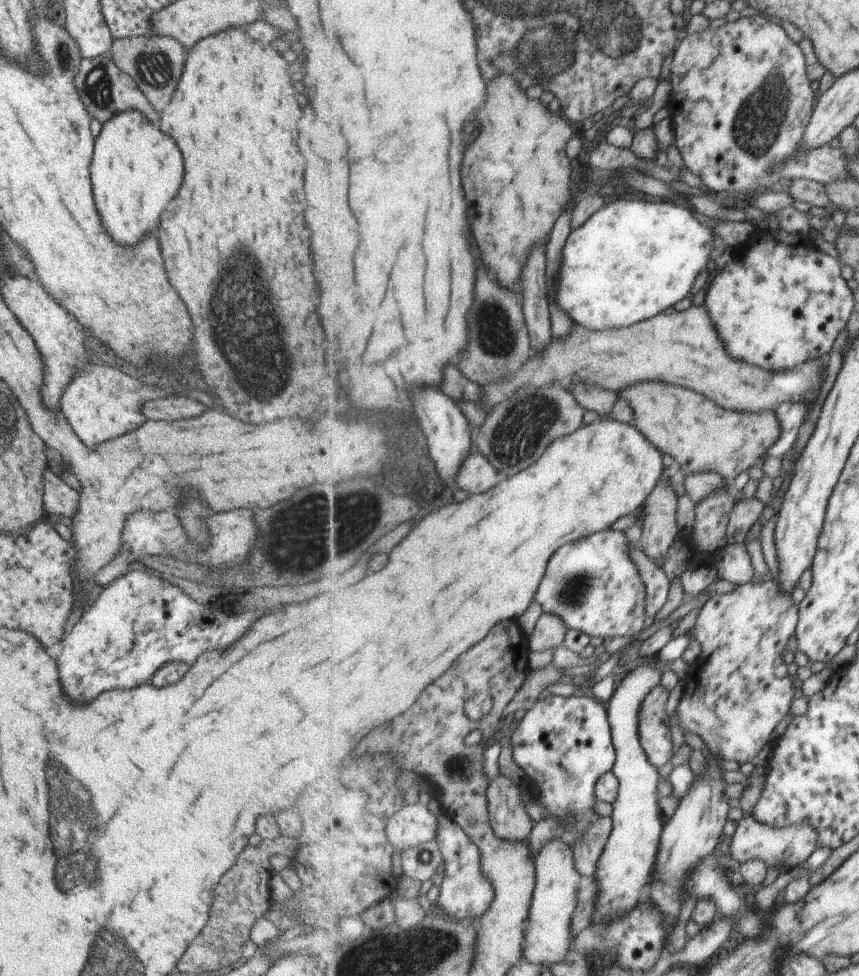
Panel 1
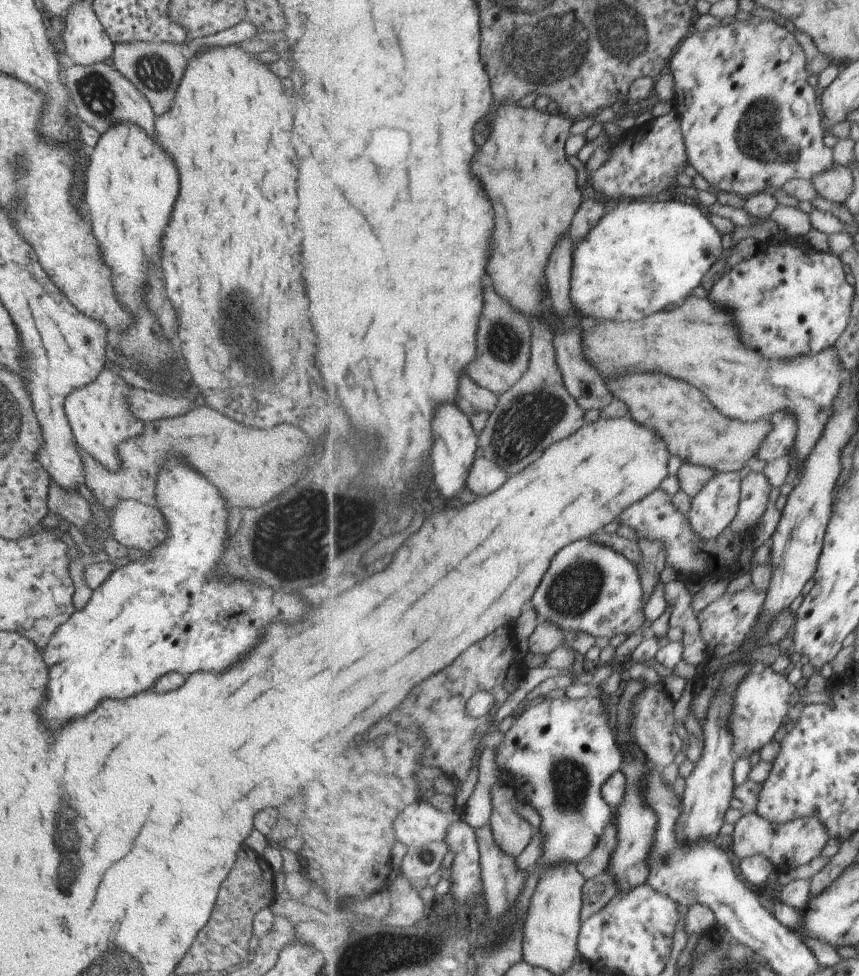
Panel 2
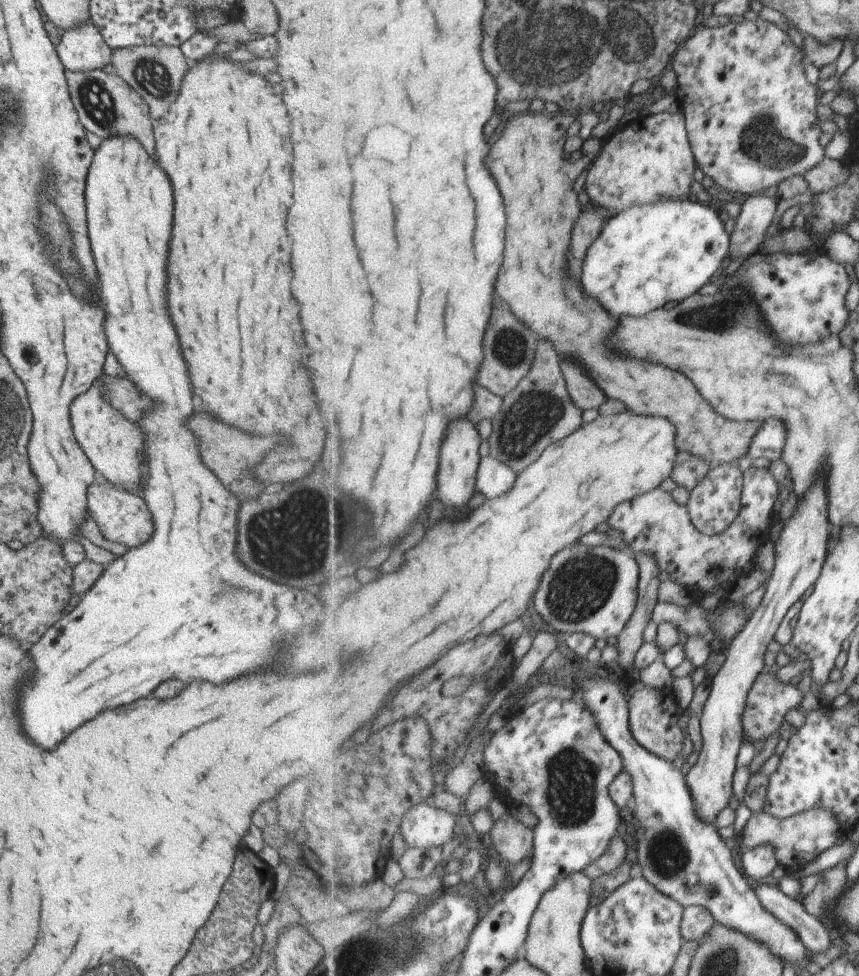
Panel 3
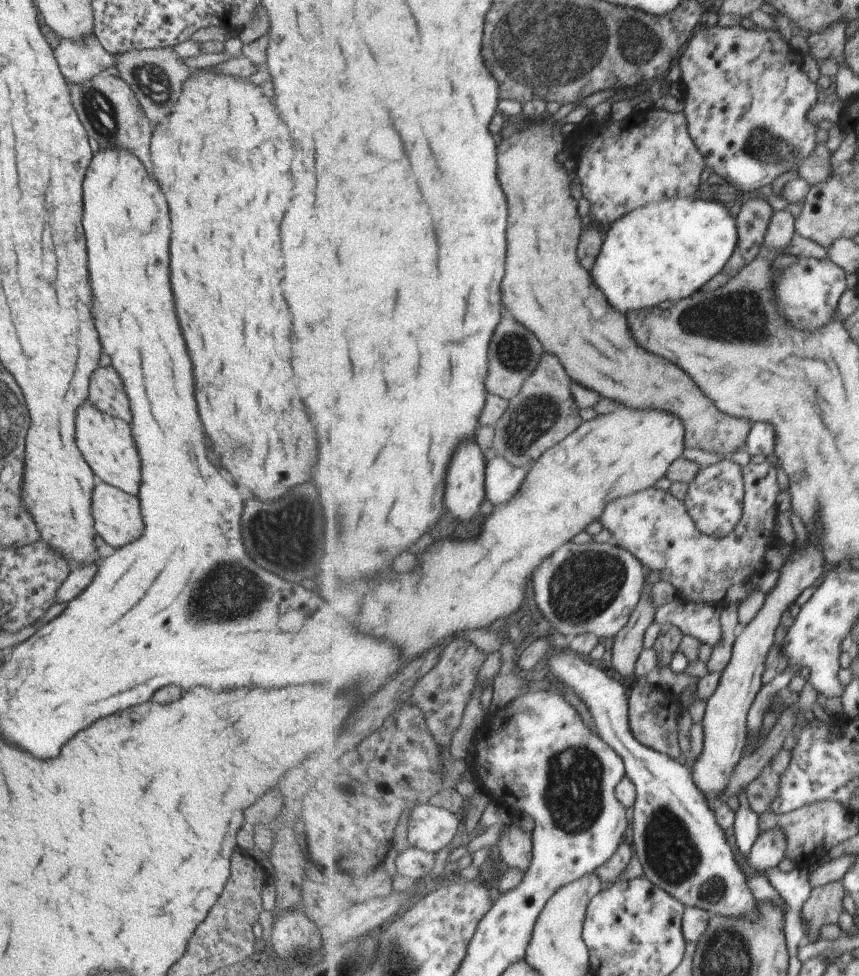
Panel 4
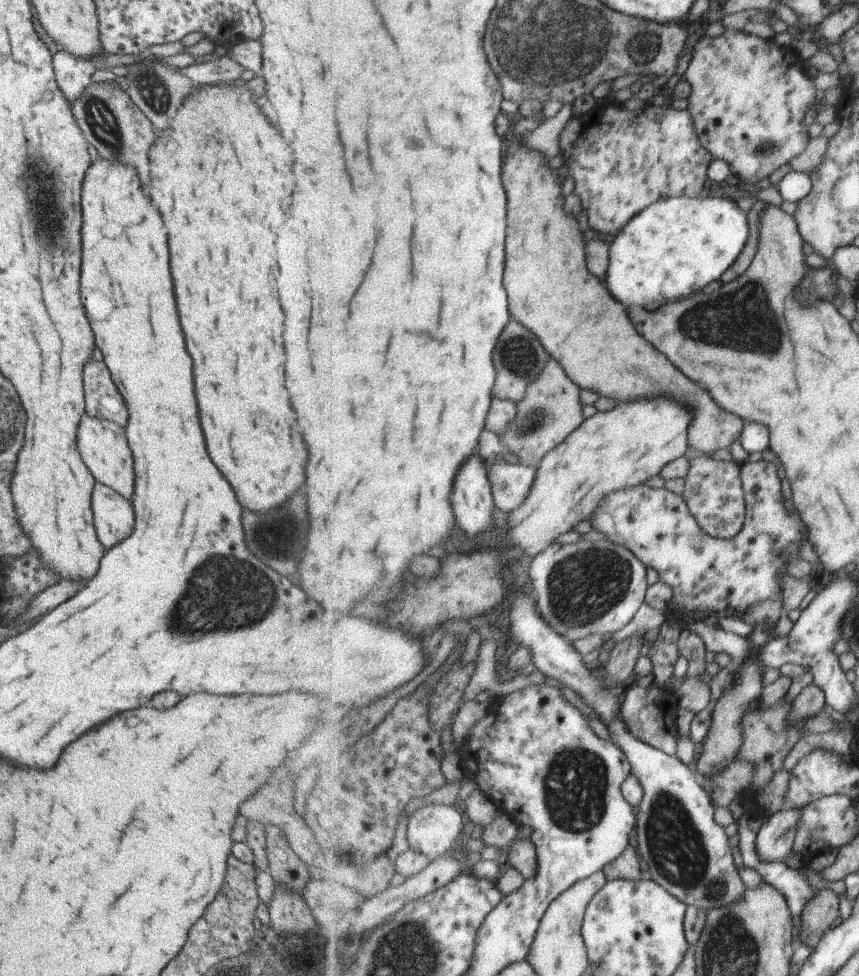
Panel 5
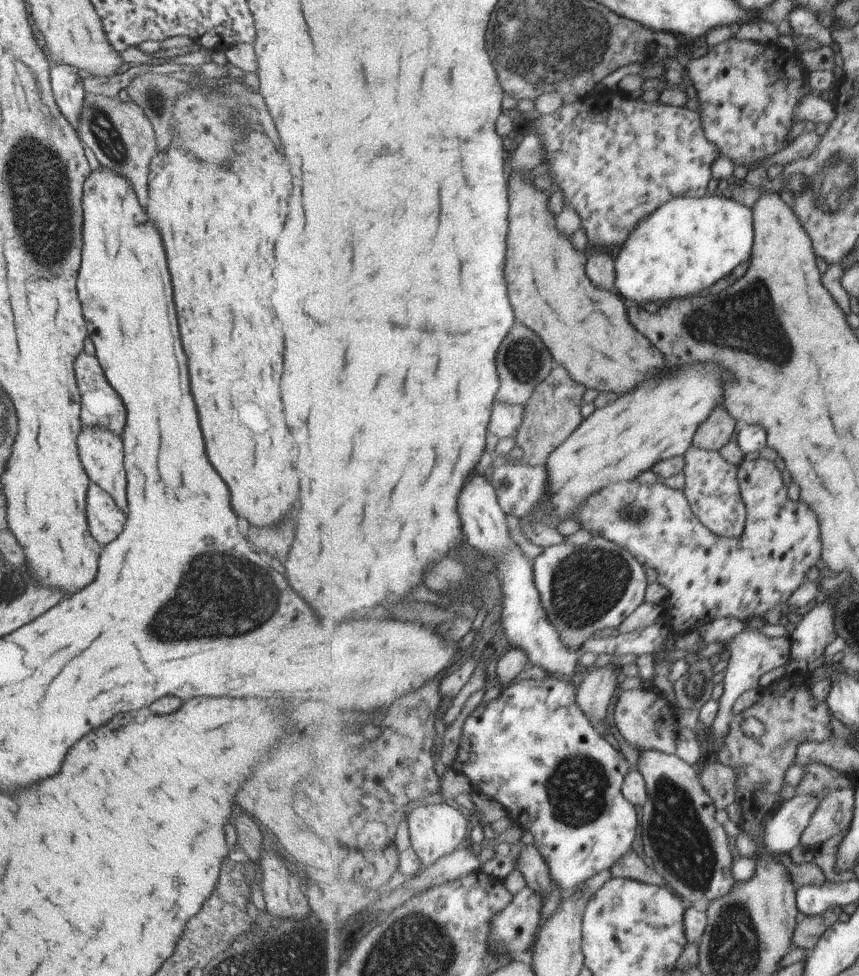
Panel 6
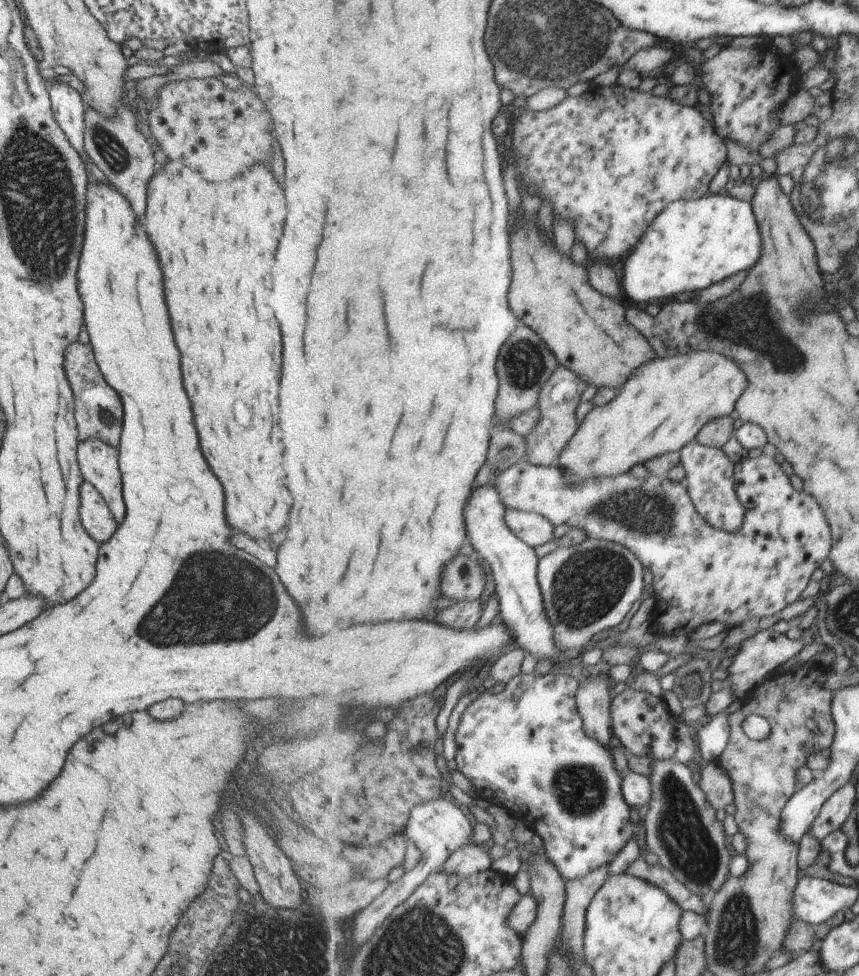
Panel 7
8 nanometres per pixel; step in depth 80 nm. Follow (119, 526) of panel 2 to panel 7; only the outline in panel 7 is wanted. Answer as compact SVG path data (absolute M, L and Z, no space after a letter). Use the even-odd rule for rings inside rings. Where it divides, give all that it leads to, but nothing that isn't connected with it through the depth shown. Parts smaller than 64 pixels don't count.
M83 481L79 485L78 495L80 498L79 518L81 518L83 530L96 543L102 544L111 538L118 524L108 509L107 503L92 484Z

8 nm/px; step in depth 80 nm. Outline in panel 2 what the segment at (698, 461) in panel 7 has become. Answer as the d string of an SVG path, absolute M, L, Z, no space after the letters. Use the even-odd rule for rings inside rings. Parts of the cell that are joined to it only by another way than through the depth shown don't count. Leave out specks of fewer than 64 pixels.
M717 472L692 499L690 523L703 540L719 538L735 520L740 509L742 481L738 472Z

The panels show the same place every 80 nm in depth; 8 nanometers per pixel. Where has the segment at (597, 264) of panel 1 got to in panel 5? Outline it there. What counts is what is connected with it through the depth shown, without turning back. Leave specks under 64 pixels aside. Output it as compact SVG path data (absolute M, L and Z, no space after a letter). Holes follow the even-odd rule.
M671 197L661 200L645 212L639 212L615 236L605 284L615 300L627 308L687 298L707 284L721 280L726 270L737 263L747 239L750 239L748 212L739 210L730 199Z

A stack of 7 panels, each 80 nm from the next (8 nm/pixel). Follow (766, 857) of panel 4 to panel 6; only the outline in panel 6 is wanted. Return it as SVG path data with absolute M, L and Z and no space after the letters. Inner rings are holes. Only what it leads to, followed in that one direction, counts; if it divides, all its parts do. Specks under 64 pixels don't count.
M797 795L783 802L766 828L764 844L773 853L789 854L797 848L820 800L813 795Z

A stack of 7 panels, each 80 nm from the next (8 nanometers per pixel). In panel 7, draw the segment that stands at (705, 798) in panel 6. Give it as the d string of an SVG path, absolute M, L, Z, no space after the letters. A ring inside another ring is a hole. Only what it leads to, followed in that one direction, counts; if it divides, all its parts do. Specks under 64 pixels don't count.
M675 758L651 760L650 765L652 799L643 821L647 850L658 856L659 865L709 905L732 877L729 864L725 864L731 858L725 828L700 787L696 769ZM683 854L691 864L683 864Z

